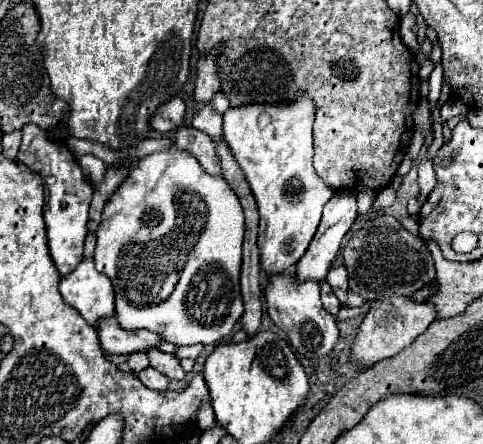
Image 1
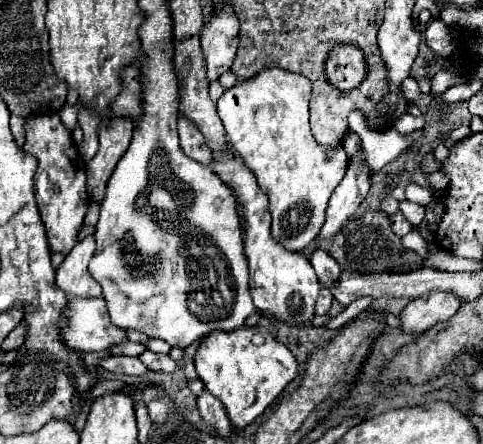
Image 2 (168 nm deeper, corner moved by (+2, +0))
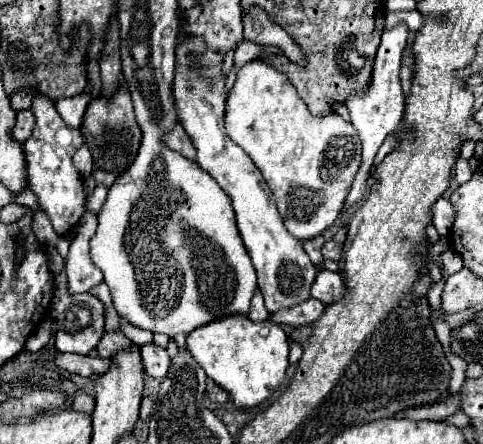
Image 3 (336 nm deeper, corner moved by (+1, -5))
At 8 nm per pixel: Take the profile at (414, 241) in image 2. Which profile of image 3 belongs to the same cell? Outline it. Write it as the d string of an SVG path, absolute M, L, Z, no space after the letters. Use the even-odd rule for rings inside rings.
M449 249L447 252L440 254L439 260L443 264L442 274L445 279L463 269L463 261L461 261L461 257L453 249Z

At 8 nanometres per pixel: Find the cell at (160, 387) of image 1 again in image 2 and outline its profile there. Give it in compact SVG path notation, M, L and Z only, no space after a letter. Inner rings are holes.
M108 356L98 362L100 368L114 372L114 374L128 374L128 376L142 376L148 368L132 356Z

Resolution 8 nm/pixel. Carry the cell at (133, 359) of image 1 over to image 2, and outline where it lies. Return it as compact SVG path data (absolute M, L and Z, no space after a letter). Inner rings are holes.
M124 340L124 342L110 348L110 352L116 356L140 356L140 352L144 352L144 350L146 350L144 344L136 344L130 340Z

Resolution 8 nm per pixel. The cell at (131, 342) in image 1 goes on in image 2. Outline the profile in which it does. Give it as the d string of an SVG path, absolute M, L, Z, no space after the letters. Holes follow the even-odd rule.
M68 296L68 312L62 312L62 316L66 318L66 324L60 328L60 338L68 348L76 352L100 352L100 350L108 350L110 346L126 340L126 332L110 324L106 302L102 296L100 298Z

